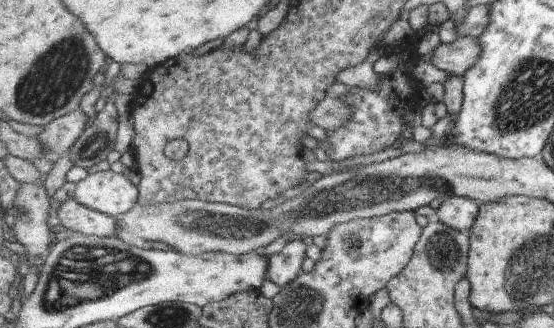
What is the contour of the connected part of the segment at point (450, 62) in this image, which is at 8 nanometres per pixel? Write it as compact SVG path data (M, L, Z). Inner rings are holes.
M465 36L452 42L443 42L435 50L434 65L449 74L462 76L467 73L482 56L482 45L479 38Z

